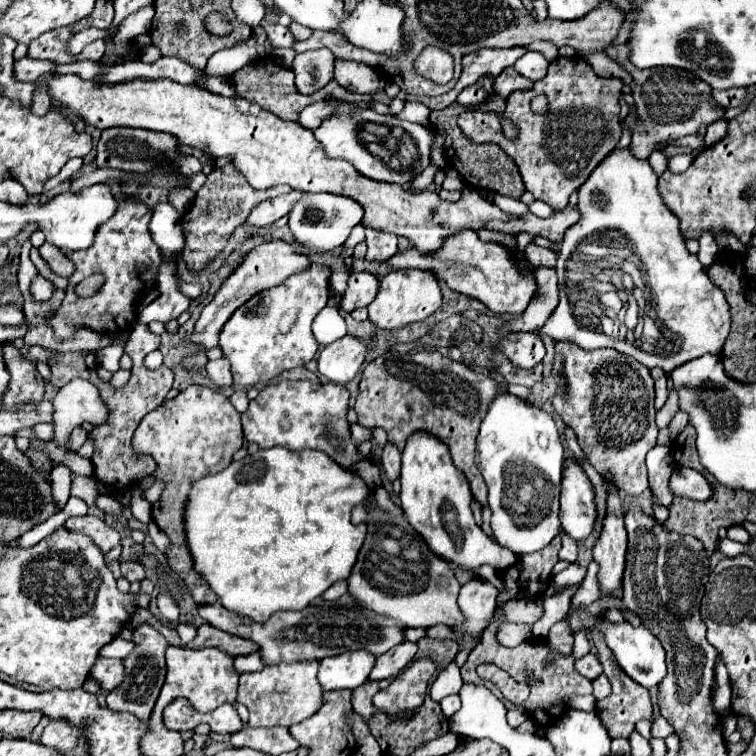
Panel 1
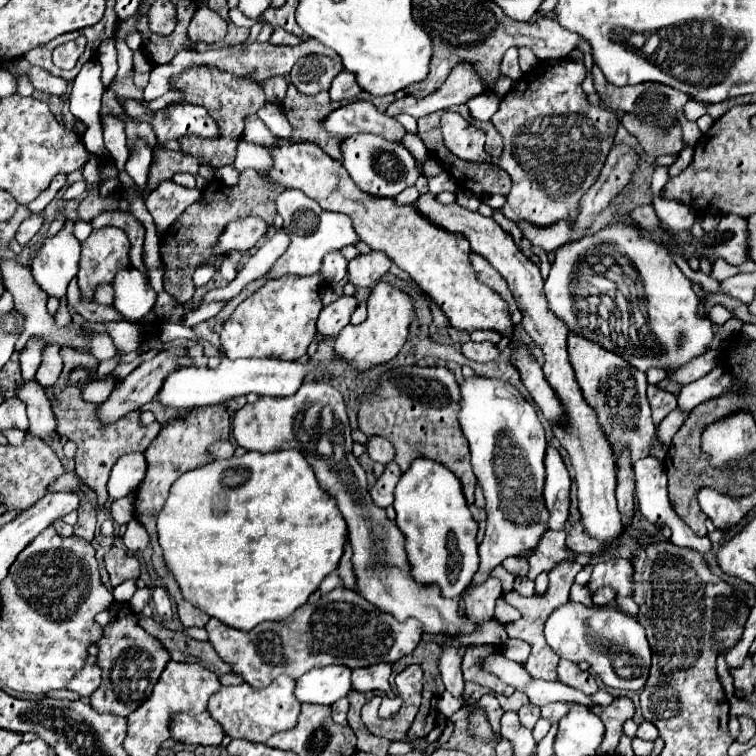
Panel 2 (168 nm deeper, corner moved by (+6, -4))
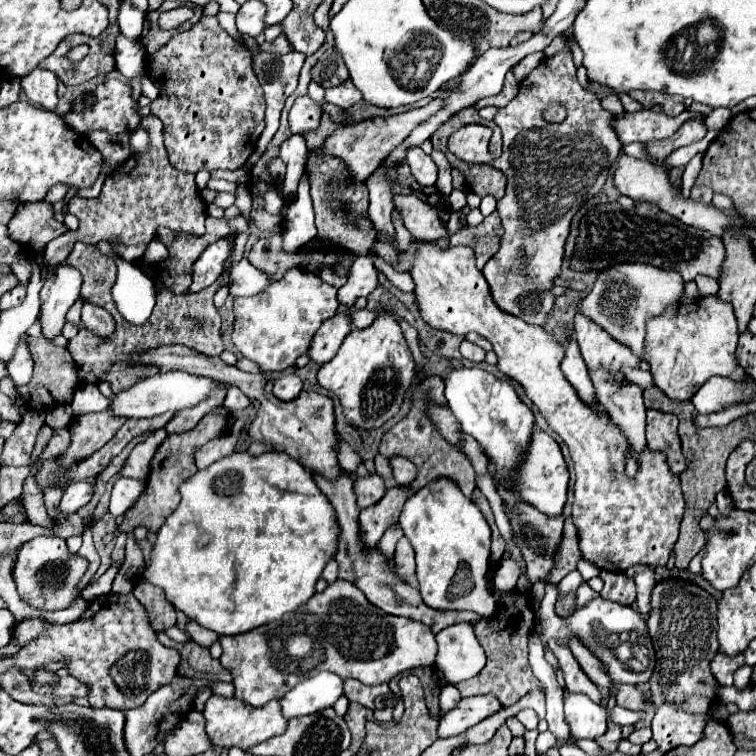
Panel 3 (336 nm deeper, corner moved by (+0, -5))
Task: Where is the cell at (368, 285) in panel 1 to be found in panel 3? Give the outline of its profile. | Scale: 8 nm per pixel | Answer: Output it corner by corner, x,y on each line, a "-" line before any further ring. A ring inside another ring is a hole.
341,312
335,314
333,318
325,320
321,324
321,328
317,330
317,334
313,336
311,348
307,350
309,364
325,364
325,362
329,362
337,354
343,338
347,336
349,330
351,330
351,320

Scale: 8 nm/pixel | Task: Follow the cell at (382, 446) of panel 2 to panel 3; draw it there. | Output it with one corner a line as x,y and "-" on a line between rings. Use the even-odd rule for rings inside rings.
391,458
391,466
393,466
393,474
395,474
395,480
399,482
399,484
403,484
403,486
409,486
413,480
415,480
415,476
417,476
417,472
415,472
415,466
409,462
409,460
405,460
405,458

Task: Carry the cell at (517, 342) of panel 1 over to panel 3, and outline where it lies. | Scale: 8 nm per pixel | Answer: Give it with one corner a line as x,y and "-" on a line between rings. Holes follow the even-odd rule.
463,340
463,342
461,342
459,352
461,352
461,356
463,356
465,360
475,362
475,364
481,364
481,362
485,360
485,352
483,352
479,346
475,346
475,344
467,342
467,340

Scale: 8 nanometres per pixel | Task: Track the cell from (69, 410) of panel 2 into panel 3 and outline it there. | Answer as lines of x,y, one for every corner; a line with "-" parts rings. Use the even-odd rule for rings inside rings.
87,524
86,531
82,534
82,546
77,554
85,558
89,562
87,572
78,584
78,591
82,592
83,589
91,582
92,577
100,566
100,557
94,546
91,524

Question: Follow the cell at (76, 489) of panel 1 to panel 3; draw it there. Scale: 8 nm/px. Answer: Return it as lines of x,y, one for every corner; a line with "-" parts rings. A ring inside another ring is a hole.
29,410
24,414
13,434
5,439
1,454
3,466
25,466
25,464
29,464
37,432
45,424
43,420
45,420
43,410
41,412

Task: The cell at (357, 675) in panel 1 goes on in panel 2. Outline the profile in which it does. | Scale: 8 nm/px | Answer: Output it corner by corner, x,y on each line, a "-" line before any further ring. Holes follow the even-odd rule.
341,665
315,667
297,679
295,697
301,703
333,705
337,699
347,697
351,687
351,669

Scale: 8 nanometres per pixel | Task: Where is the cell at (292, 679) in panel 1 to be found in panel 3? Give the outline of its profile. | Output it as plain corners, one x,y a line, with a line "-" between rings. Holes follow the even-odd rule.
211,696
205,702
203,716
205,716
205,732
209,736
209,742
213,746
219,746
219,748
237,746
241,750
247,750
259,742
265,742
273,736
283,734
287,728
287,718
281,714
279,700
271,700
269,704
265,704
261,708
253,708
253,706
249,706
237,698

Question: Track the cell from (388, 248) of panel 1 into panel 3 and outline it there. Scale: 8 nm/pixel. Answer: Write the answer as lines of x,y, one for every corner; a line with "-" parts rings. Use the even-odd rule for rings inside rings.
357,256
351,266
347,284
337,290
337,302
341,306
353,308
357,298
369,296
375,288
377,288
377,270
373,262
367,256

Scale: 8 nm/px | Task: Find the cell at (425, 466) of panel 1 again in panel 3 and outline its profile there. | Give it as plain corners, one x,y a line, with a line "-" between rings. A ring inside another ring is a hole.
435,480
429,486
417,490
411,498
407,498
399,524
411,546
415,548
417,558
417,582
423,602
435,610
471,610
479,616
495,614
495,598
489,592
487,572
489,572
489,554
491,554
491,530
485,522
481,510
459,492
457,484
451,480

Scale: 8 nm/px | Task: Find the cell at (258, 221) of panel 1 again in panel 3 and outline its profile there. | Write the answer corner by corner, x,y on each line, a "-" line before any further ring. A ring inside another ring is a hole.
221,238
219,242
211,244
193,264
193,274
191,274
193,282
191,282
189,292
199,292
199,290
207,288
209,284
213,284
223,270
223,262
225,262
227,254
229,254
229,240
227,238
225,240

